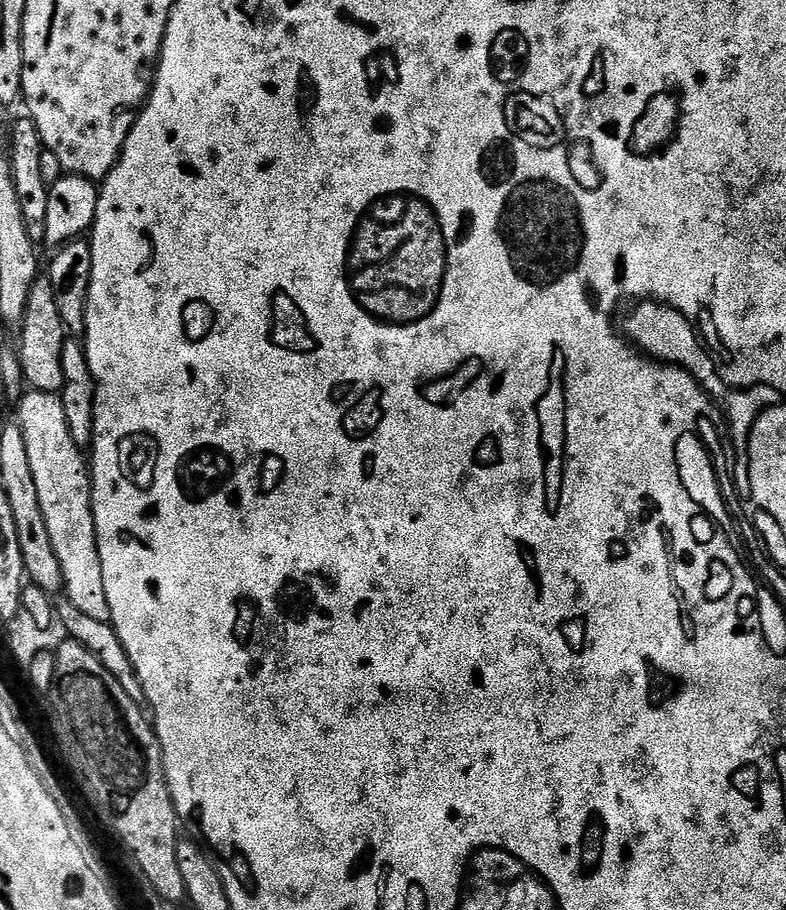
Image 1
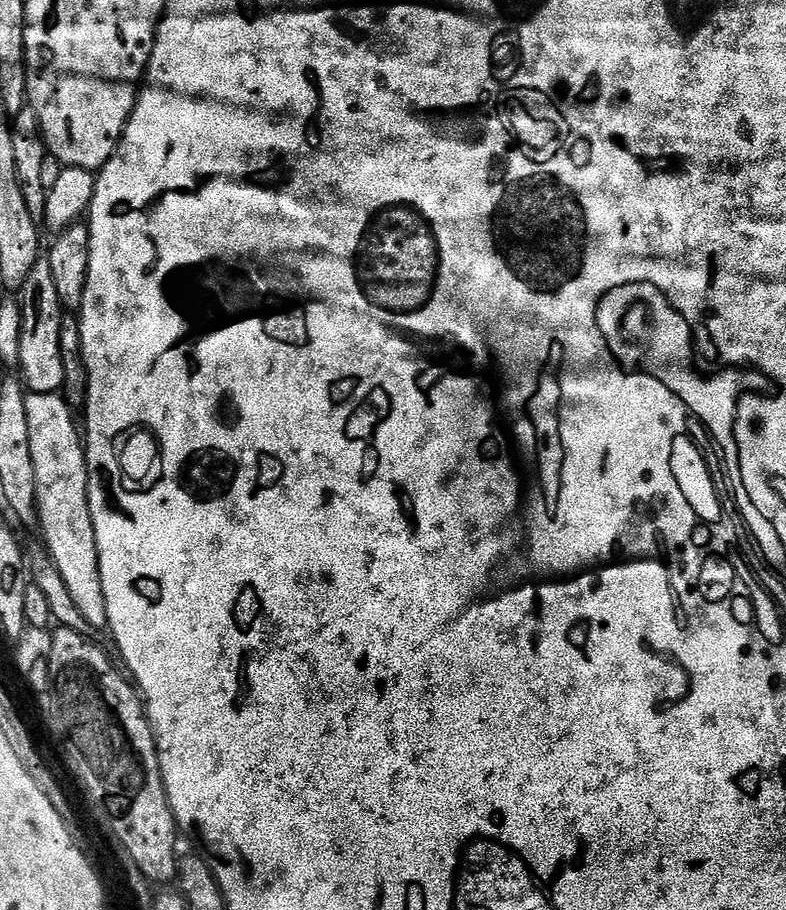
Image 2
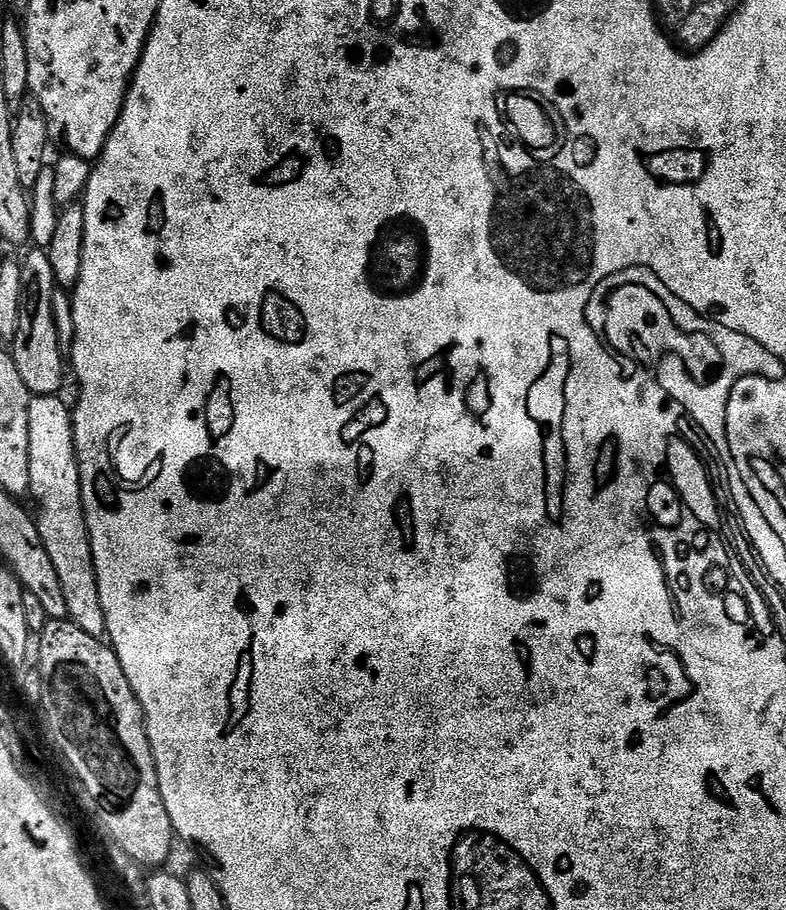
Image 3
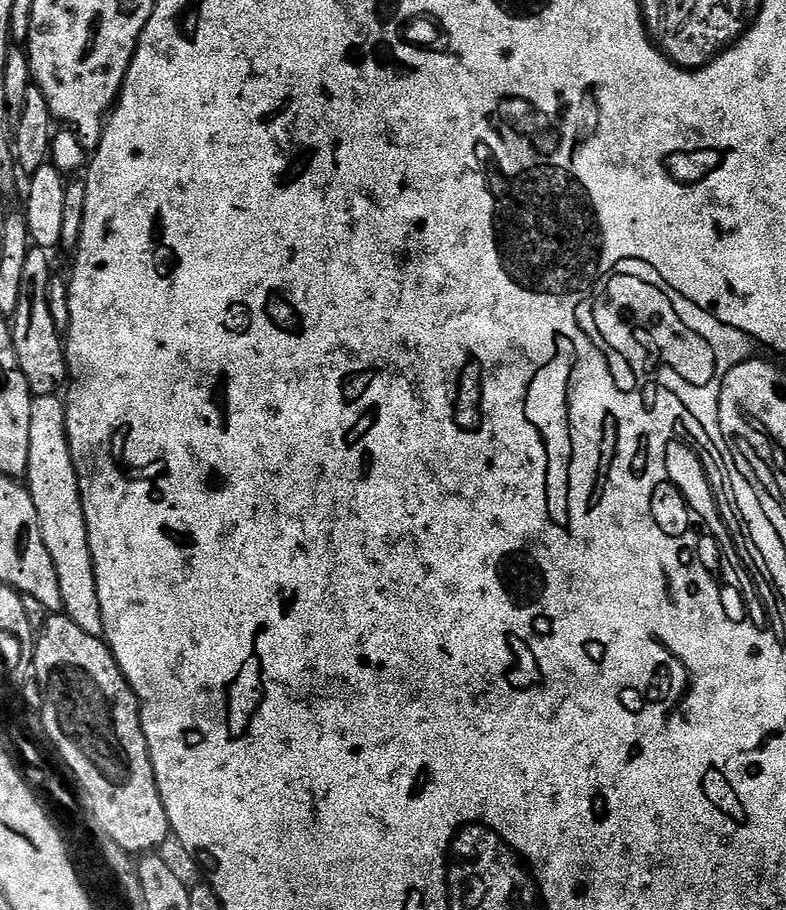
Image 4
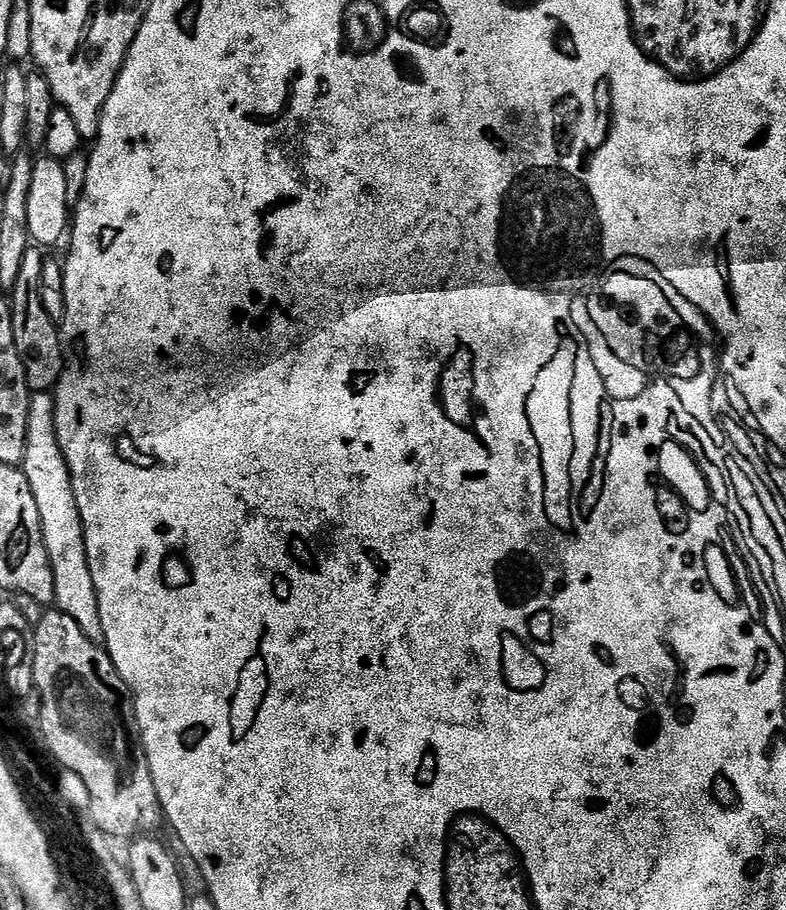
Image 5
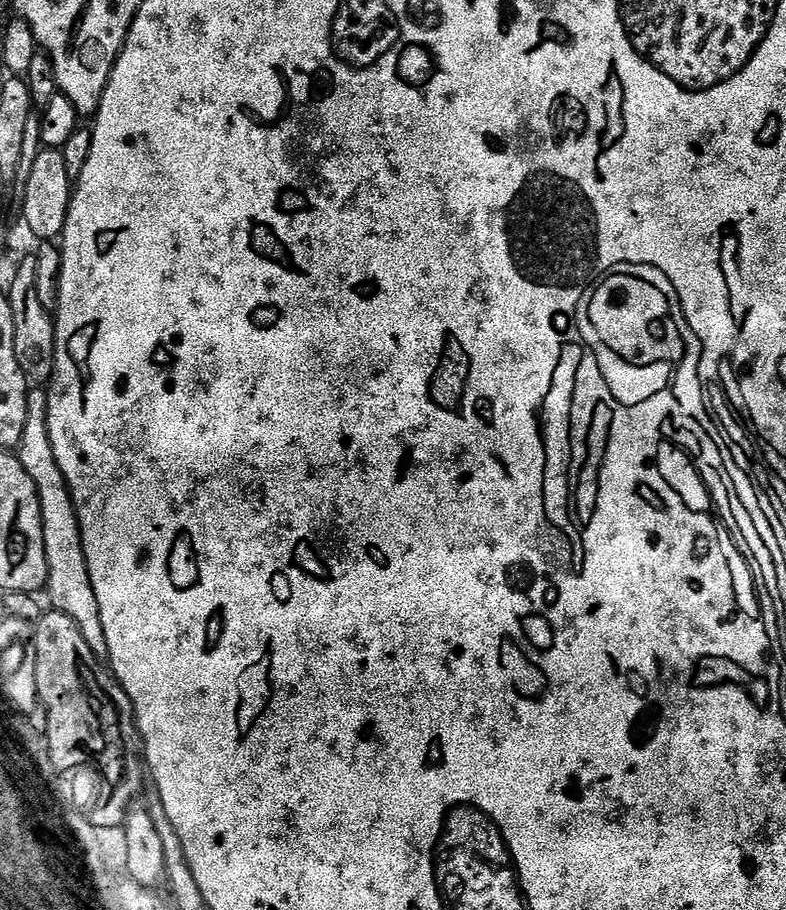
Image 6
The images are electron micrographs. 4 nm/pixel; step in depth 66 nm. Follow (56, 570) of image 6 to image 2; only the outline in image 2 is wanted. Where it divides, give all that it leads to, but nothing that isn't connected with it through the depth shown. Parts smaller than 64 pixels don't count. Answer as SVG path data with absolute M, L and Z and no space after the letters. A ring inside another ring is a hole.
M60 392L26 395L26 419L30 425L30 458L34 458L36 510L39 531L44 531L50 562L62 574L70 598L89 629L107 629L106 594L102 594L102 574L98 566L98 546L88 501L88 463L84 457L82 432L72 421L73 411Z

